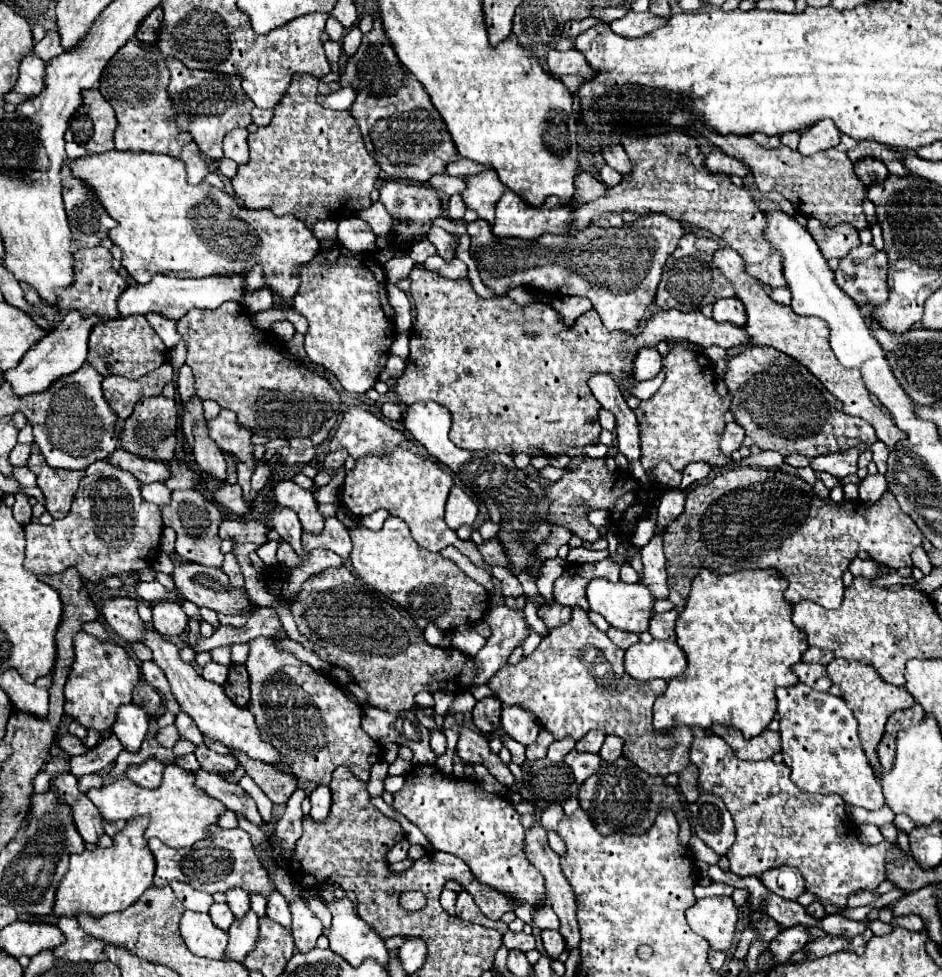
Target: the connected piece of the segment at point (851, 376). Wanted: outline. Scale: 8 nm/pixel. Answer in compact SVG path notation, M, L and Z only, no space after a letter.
M721 244L721 250L717 250L715 254L715 264L719 266L719 270L729 278L729 282L735 286L737 290L737 298L745 304L745 310L747 310L747 324L745 324L745 330L747 334L751 336L751 344L753 346L773 346L775 350L779 352L785 352L787 356L795 358L797 362L801 362L813 376L817 376L823 386L837 398L843 402L843 412L845 414L851 414L851 416L859 416L863 418L865 422L869 422L873 428L875 428L875 434L877 438L891 450L899 440L905 438L905 434L895 426L895 422L883 414L883 408L881 406L875 406L873 400L871 400L871 394L869 390L865 388L863 384L863 376L859 370L849 370L849 368L843 368L839 364L839 360L835 358L835 354L831 352L831 346L829 346L829 328L827 324L823 324L823 320L817 320L817 318L803 318L803 316L797 316L789 306L781 306L777 302L773 302L767 294L767 290L763 288L763 284L749 276L745 272L745 262L743 258L731 250L729 246Z

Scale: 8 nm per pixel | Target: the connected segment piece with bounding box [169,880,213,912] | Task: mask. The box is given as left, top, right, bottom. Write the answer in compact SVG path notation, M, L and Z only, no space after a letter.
M173 880L169 886L173 888L175 896L183 902L183 906L187 910L193 910L193 912L209 912L211 904L213 904L211 894L201 892L201 890L195 890L193 886L189 886L185 882L177 882L177 880Z

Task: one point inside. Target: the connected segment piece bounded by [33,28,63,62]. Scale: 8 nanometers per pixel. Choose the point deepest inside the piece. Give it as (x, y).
(50, 46)

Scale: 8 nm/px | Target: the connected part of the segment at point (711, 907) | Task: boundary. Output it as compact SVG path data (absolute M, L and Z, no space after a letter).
M711 896L697 900L687 910L687 924L703 936L713 950L727 952L735 942L739 908L731 896Z

